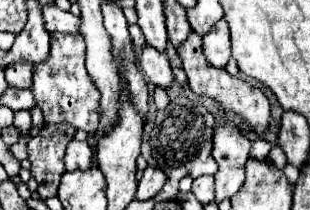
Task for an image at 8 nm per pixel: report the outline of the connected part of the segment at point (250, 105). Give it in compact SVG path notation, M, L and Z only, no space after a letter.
M190 32L190 36L180 44L180 48L176 52L178 52L180 60L182 60L182 68L188 74L188 84L190 84L190 90L194 94L214 98L224 112L234 112L244 126L252 126L254 132L258 136L262 136L262 132L268 128L268 122L270 122L270 102L268 102L268 98L264 96L262 90L254 88L246 80L230 76L224 68L210 66L206 62L204 52L202 52L202 38L198 34L194 34L194 32Z

